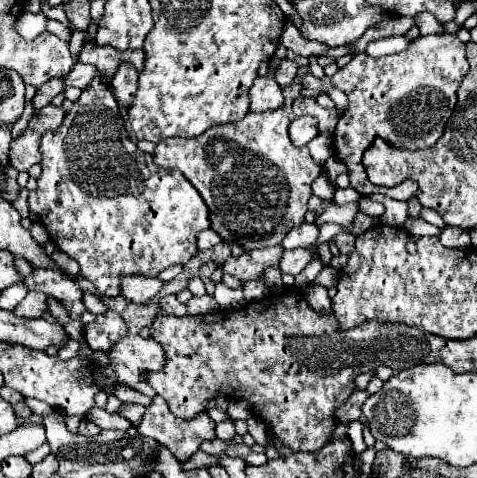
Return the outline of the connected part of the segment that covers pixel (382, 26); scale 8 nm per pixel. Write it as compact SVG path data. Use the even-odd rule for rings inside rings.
M384 17L378 25L366 29L364 35L358 41L354 41L350 47L354 49L354 53L360 53L360 51L364 51L364 47L370 41L384 39L384 37L394 37L394 35L404 35L414 25L416 25L416 21L408 19L408 17Z

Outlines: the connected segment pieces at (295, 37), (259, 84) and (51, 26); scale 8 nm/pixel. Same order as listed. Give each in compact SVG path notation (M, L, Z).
M288 23L286 25L286 29L284 29L284 33L282 33L282 41L280 41L286 49L290 49L290 51L294 51L294 53L298 53L298 55L302 55L302 57L310 57L310 55L320 55L322 51L326 51L328 47L326 45L322 45L322 43L318 43L318 41L306 41L306 39L302 39L300 37L300 33L298 33L298 29L292 25L292 23Z
M270 67L270 75L268 77L258 77L254 81L254 87L250 91L250 111L252 113L262 113L268 109L278 109L284 103L282 97L282 89L280 85L274 81L274 67Z
M48 19L48 21L46 21L46 31L50 31L50 33L58 35L58 37L60 37L60 39L64 39L64 41L70 41L70 37L72 37L70 29L68 29L64 23L60 23L60 21L52 21L52 19Z

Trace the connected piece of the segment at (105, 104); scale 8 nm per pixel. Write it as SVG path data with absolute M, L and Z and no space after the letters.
M92 79L66 113L62 125L40 139L42 175L38 177L38 189L30 191L28 197L30 211L36 211L50 239L80 263L80 275L92 281L106 297L120 295L120 283L116 281L124 275L158 277L170 265L186 265L198 251L196 235L210 227L208 209L200 201L200 193L192 189L192 183L182 173L160 169L148 153L136 151L140 149L124 129L112 89L100 79Z

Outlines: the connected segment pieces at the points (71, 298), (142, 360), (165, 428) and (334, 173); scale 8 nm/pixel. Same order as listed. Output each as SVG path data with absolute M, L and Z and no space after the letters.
M32 271L28 279L24 279L30 291L42 292L48 297L54 297L64 305L70 319L80 321L80 315L86 311L82 303L82 291L74 281L68 281L62 273L56 271Z
M126 335L112 347L110 357L114 359L114 365L96 373L96 381L100 381L104 389L114 381L120 381L151 398L156 395L151 386L140 380L140 373L164 369L166 353L158 341L152 337Z
M154 397L154 403L146 407L140 427L136 427L144 437L156 439L160 445L168 447L178 461L188 461L200 447L202 441L214 439L214 421L208 413L196 415L192 421L180 421L168 411L162 397Z
M332 156L324 163L324 167L328 170L332 185L337 188L336 179L341 173L347 172L346 166L336 156Z

